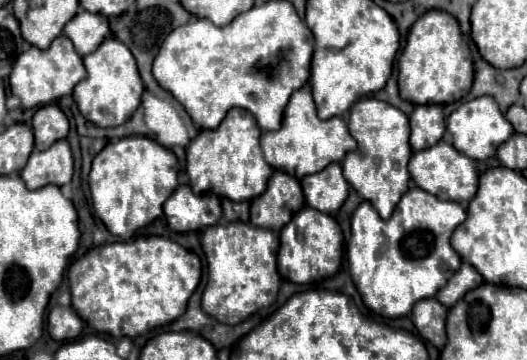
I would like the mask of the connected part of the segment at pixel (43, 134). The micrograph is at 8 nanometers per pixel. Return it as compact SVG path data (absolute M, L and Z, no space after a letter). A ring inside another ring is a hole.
M44 105L34 113L32 119L32 129L34 129L34 141L36 149L46 149L54 145L60 139L66 139L68 135L68 119L60 111L58 105Z

